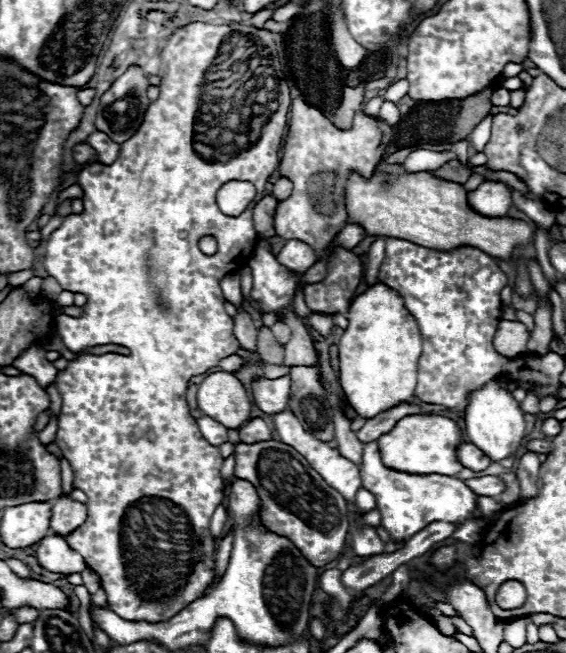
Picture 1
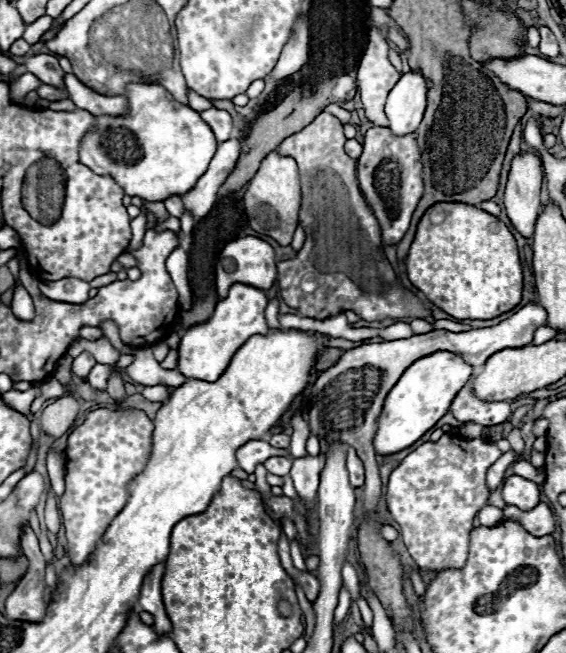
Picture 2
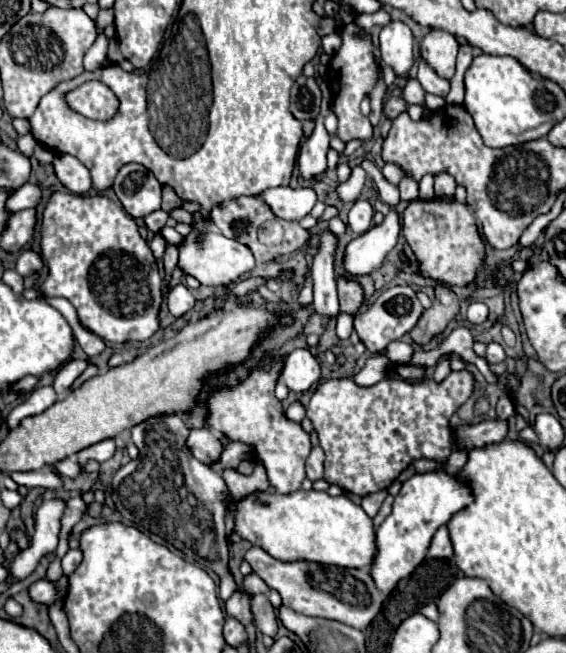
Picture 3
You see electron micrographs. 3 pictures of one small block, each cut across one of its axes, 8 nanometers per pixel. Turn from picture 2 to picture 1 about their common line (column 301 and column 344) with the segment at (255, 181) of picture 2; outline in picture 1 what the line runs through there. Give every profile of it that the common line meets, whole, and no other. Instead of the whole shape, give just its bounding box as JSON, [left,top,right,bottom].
[344,160,532,258]

